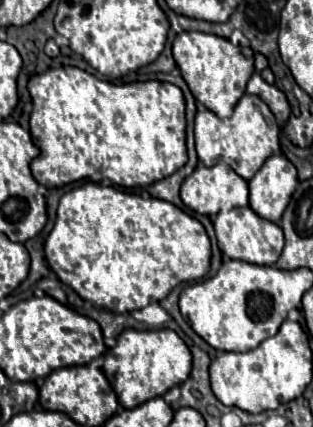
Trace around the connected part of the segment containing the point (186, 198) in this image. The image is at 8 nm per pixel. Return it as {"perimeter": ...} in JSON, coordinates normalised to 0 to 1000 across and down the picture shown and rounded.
{"perimeter":[[[693,382],[687,391],[655,391],[655,386],[629,386],[629,396],[585,424],[578,433],[578,471],[617,489],[623,499],[681,508],[700,494],[732,494],[744,485],[783,485],[789,480],[789,424],[770,419],[732,386],[719,382]]]}

